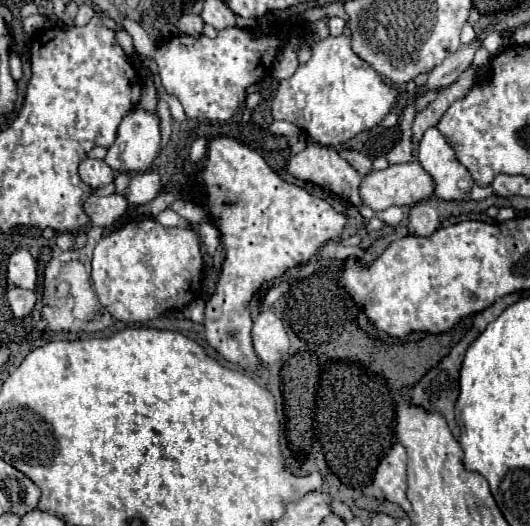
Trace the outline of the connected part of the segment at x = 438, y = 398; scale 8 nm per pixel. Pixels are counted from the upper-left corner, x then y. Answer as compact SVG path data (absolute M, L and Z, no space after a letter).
M500 298L500 300L496 300L490 308L486 308L484 312L476 314L476 316L474 316L474 326L472 326L472 330L452 348L452 352L450 352L436 368L432 368L430 372L426 372L426 374L422 376L422 380L420 380L420 382L414 386L414 390L412 390L410 404L412 404L412 406L420 406L420 408L424 408L426 412L438 412L438 414L442 414L442 416L446 418L446 422L448 422L448 426L450 426L450 430L452 430L452 434L454 434L456 440L460 438L460 428L458 428L458 424L456 424L456 420L454 420L454 404L456 404L456 398L458 398L458 392L460 392L460 388L458 388L458 378L460 378L460 366L462 366L464 354L466 354L466 348L478 338L478 334L488 326L488 322L496 320L496 318L504 312L504 308L510 304L508 300L510 300L510 298Z

